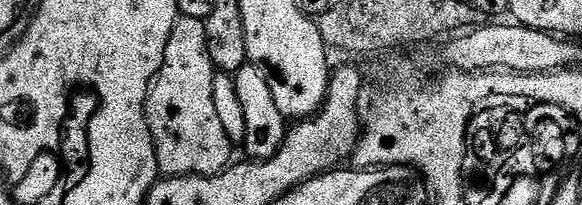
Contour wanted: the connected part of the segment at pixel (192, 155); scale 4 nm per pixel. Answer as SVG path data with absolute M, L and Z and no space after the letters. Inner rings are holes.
M180 16L169 35L161 71L147 92L147 126L155 140L159 172L164 178L213 177L232 164L233 146L229 135L225 135L225 127L221 127L221 118L213 104L213 79L216 72L215 64L209 59L203 23L192 17Z

